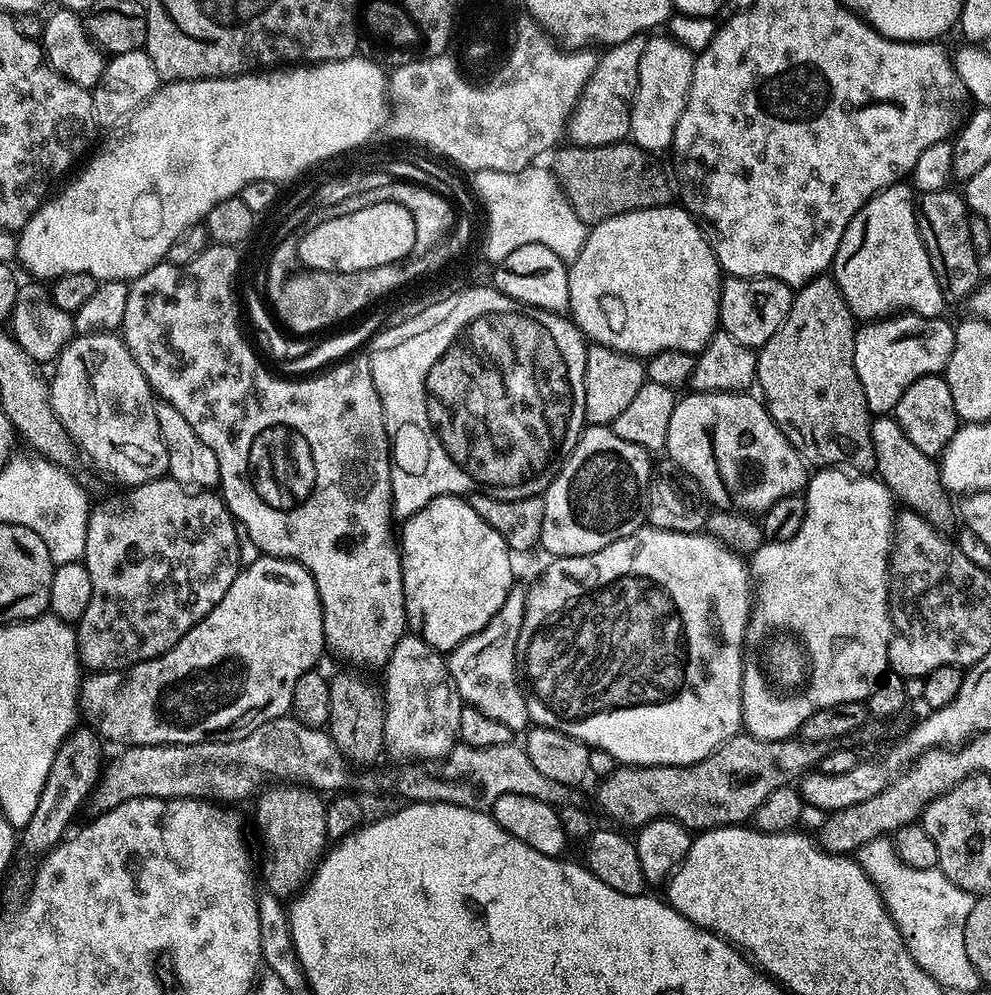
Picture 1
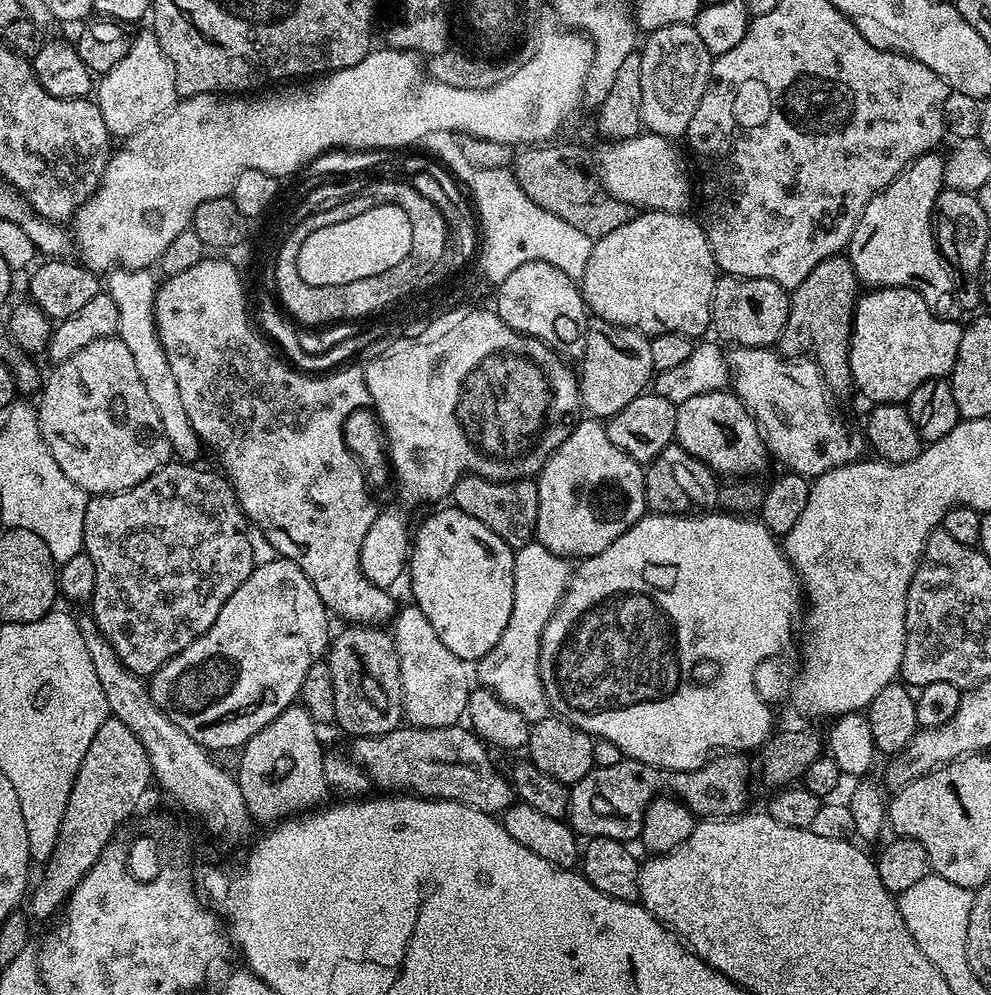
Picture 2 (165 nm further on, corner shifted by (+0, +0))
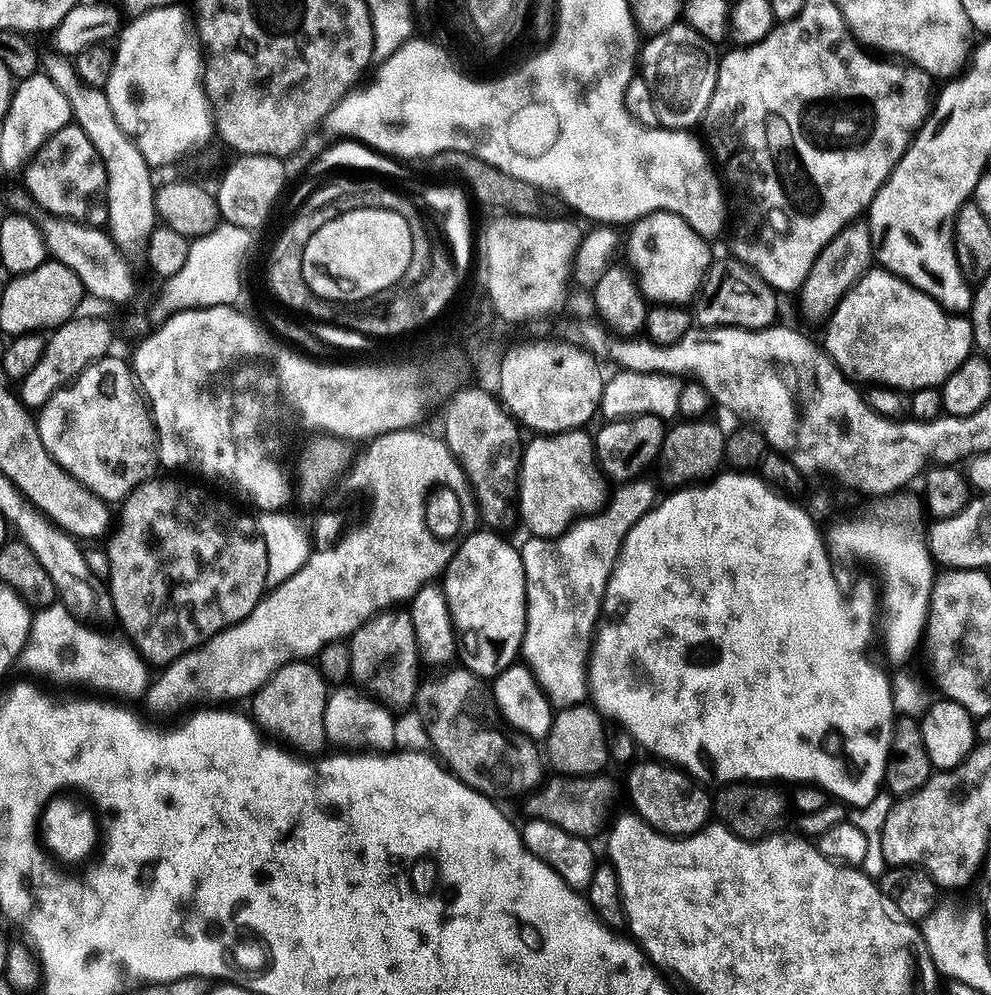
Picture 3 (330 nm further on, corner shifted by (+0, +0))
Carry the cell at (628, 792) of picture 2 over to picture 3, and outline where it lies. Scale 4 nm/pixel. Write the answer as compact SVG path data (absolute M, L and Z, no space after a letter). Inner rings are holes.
M604 774L579 778L553 775L551 777L553 780L545 779L540 787L527 797L527 815L533 820L554 822L554 826L575 836L592 838L600 827L603 829L609 823L610 817L613 815L612 803L616 800L616 788L606 777L607 775Z

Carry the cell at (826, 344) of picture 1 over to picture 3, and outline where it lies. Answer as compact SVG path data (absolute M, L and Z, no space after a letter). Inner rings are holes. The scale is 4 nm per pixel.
M853 222L848 224L814 258L814 266L810 266L810 274L802 282L798 290L800 296L800 312L812 324L823 325L832 312L842 302L842 298L861 280L864 273L874 264L874 241L867 223Z

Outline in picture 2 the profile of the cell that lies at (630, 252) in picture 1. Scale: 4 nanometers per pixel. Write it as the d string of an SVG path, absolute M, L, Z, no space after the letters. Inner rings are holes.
M644 210L633 215L630 222L610 230L592 245L590 262L579 277L584 303L593 317L618 328L632 328L651 338L663 332L681 332L683 336L700 338L712 324L712 299L718 279L716 259L699 219L679 212Z

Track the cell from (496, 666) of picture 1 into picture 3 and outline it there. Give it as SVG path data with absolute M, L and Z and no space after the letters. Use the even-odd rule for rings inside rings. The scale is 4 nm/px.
M637 478L619 485L620 488L611 493L610 499L605 503L604 507L596 512L593 516L585 516L576 521L571 528L567 528L562 535L555 538L528 538L525 544L519 545L520 557L522 558L522 566L524 567L524 604L526 605L526 626L524 627L524 637L520 643L520 656L523 663L528 665L529 671L532 672L537 683L540 684L540 689L548 696L548 701L552 703L553 709L559 710L562 708L569 708L575 704L585 703L588 696L588 653L594 639L594 633L598 627L598 621L602 616L602 609L604 607L604 591L608 585L610 574L616 565L618 554L624 545L626 534L630 534L630 530L636 523L644 517L647 512L657 503L658 495L656 496L657 485L651 484L648 478Z

